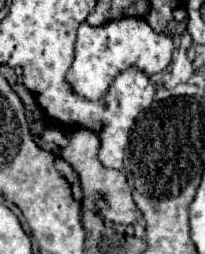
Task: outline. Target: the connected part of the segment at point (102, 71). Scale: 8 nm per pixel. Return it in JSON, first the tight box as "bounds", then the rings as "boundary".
{"bounds":[67,18,175,100],"boundary":[[[119,18],[101,26],[83,22],[77,32],[75,60],[67,72],[67,84],[85,100],[99,100],[111,86],[113,78],[127,68],[139,68],[153,76],[171,64],[175,42],[167,34],[157,34],[143,18]]]}

